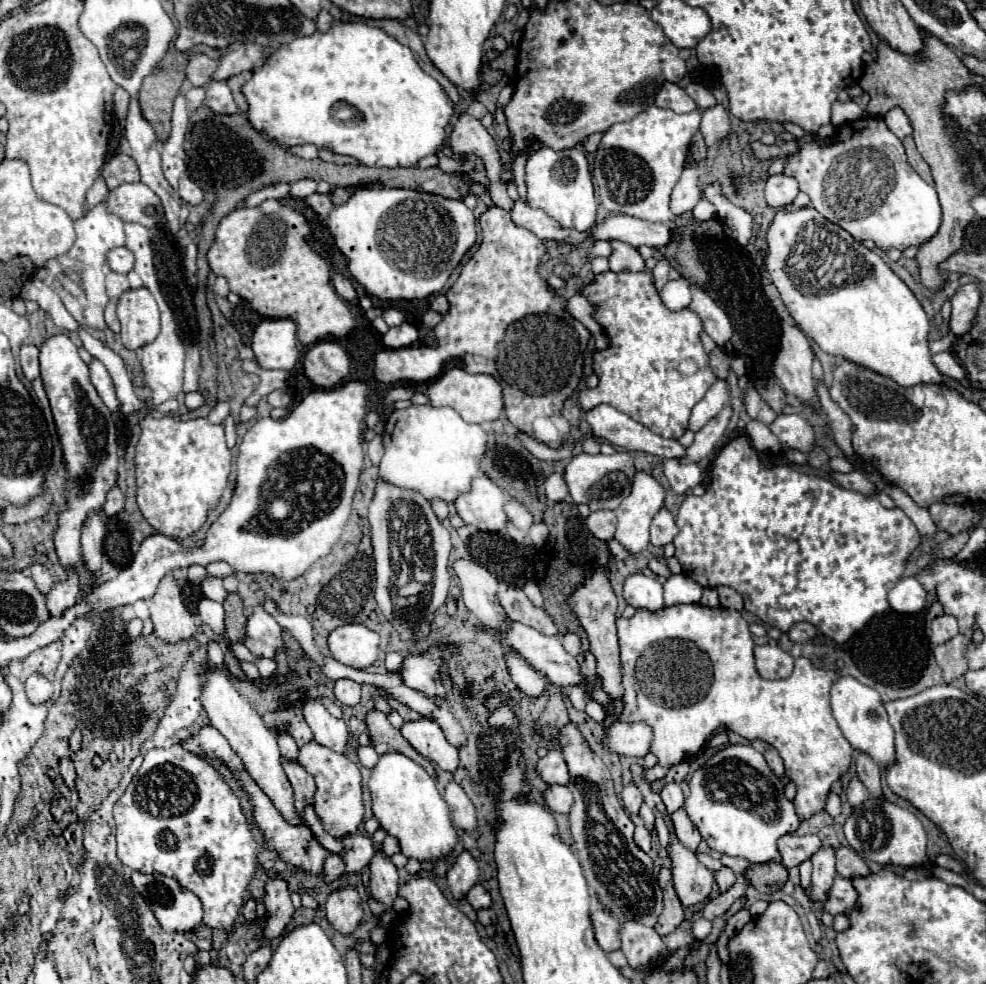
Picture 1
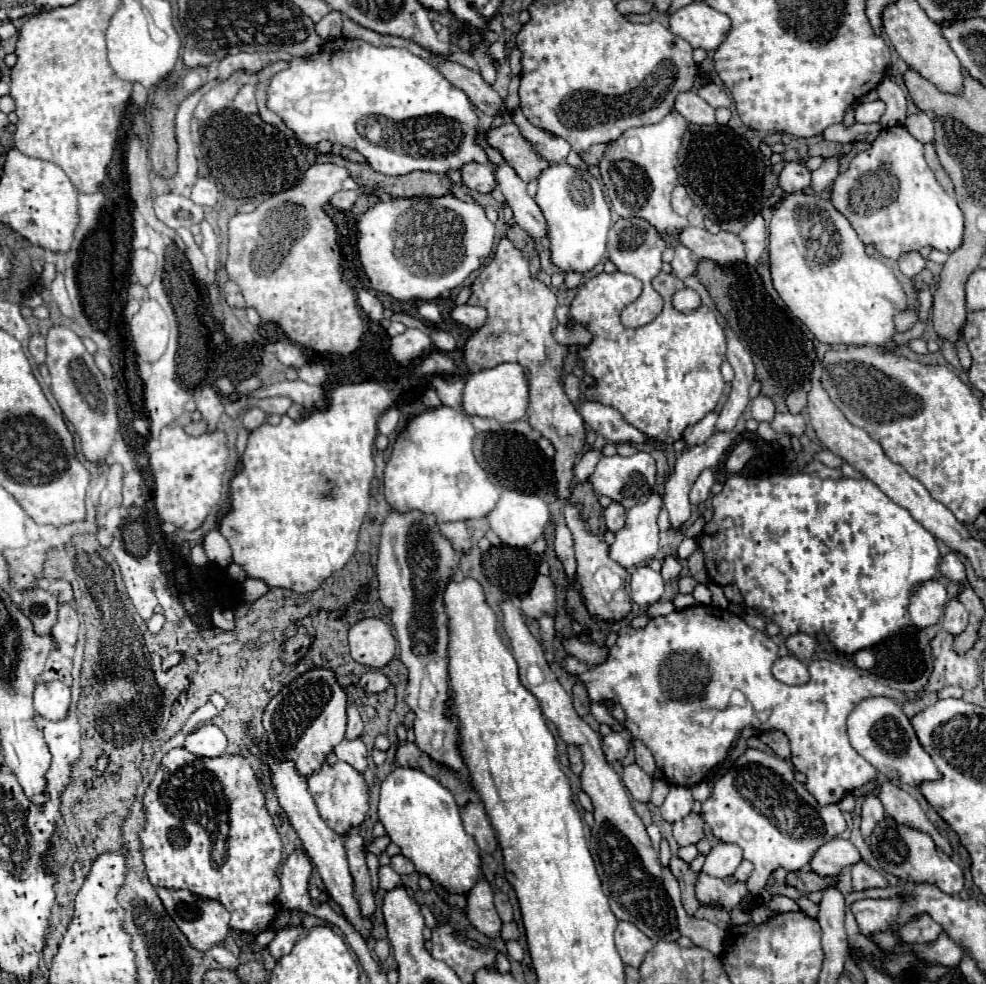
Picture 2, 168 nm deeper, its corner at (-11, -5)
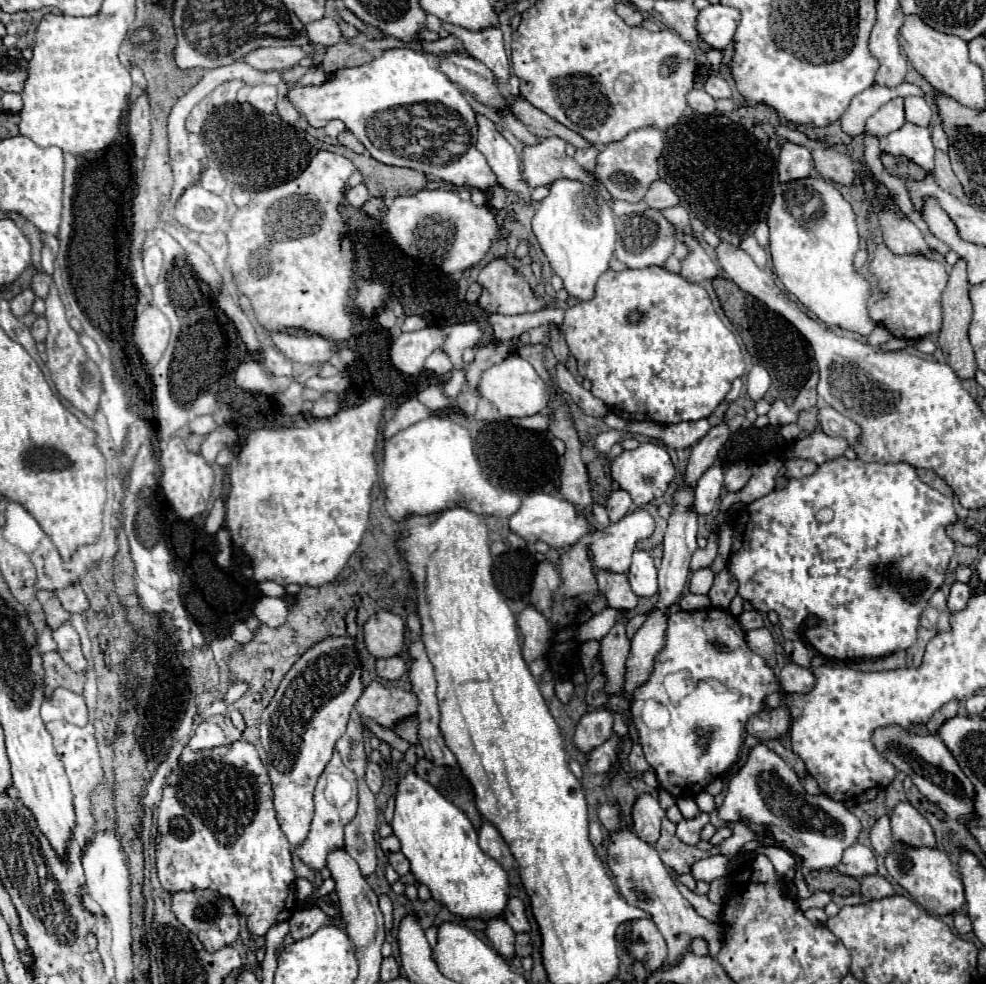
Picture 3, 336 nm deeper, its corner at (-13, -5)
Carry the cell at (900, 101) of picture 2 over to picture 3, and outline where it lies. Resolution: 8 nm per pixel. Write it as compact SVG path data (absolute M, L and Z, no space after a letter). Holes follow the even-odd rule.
M904 97L904 113L906 113L906 121L920 127L930 127L932 111L922 97Z

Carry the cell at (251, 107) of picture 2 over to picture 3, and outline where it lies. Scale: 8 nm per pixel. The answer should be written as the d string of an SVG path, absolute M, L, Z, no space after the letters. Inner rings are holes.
M256 85L250 89L246 101L260 113L274 113L276 87L274 85Z

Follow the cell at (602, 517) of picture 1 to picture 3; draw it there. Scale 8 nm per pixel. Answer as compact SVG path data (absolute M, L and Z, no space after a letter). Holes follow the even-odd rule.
M622 489L614 491L606 503L606 511L608 511L608 517L610 521L620 521L628 511L632 509L632 501L630 501L630 495Z

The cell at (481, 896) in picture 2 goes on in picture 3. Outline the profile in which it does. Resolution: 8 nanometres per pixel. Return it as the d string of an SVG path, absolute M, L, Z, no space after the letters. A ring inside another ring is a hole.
M492 917L492 919L488 919L484 933L490 939L492 947L502 957L510 959L514 955L514 931L510 929L510 925L506 925L504 917Z

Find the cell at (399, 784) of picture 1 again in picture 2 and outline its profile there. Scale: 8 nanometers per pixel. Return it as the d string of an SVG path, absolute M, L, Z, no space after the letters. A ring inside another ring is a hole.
M396 767L380 787L378 815L392 843L396 843L402 855L414 863L416 871L430 877L448 893L468 895L482 877L480 849L464 831L460 807L452 793L434 777L428 777L418 769Z

